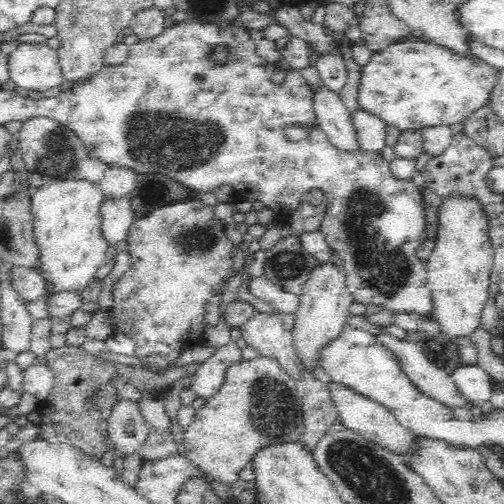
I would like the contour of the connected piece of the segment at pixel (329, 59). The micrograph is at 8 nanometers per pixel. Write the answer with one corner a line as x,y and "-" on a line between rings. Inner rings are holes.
329,46
328,50
319,53
315,68
324,82
324,86
339,93
346,84
347,71
338,47

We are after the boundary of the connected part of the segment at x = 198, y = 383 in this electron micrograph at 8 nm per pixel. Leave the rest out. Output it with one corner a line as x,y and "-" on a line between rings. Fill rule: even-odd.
231,341
227,346
218,348
209,360
199,364
190,388
200,398
212,398
222,388
226,372
242,360
242,352
237,342

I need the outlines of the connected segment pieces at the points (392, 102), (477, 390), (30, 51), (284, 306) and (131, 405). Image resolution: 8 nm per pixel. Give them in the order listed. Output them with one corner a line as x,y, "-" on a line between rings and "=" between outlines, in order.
399,41
374,52
366,65
361,66
358,88
358,107
363,112
378,117
386,126
400,131
420,131
423,128
460,123
476,108
484,105
491,94
497,71
480,61
470,63
447,48
422,41
=
460,364
452,370
451,378
458,390
476,404
488,402
496,389
489,374
478,365
=
22,42
8,54
8,78
15,86
44,92
61,84
61,72
56,51
47,43
=
262,276
249,282
251,293
260,301
269,304
278,314
295,314
299,308
299,297
283,290
279,284
264,279
=
117,395
110,406
107,428
119,456
139,451
147,436
146,426
137,403

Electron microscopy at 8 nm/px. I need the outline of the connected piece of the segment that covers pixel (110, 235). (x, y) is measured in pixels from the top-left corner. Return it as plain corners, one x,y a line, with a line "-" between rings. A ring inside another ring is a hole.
128,196
102,203
100,230
106,244
114,247
127,237
130,225
135,220
130,210
130,200

